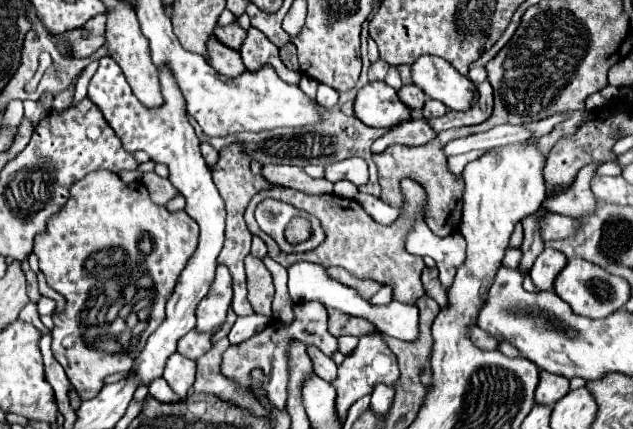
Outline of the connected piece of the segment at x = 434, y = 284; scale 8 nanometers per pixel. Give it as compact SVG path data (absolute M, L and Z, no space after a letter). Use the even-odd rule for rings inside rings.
M425 267L421 274L421 280L426 294L430 298L434 298L438 302L438 306L444 310L448 304L448 294L446 294L446 290L442 290L442 286L438 286L438 272Z

